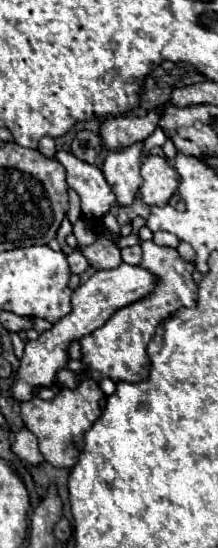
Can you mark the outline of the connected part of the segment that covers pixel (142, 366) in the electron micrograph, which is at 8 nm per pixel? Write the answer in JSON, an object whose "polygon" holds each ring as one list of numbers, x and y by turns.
{"polygon":[[152,240,142,242,142,250,144,254,142,254,140,266,158,276,158,286,148,298,142,298,130,306,120,308,106,320,102,328,82,336,80,346,82,346,82,362,86,364,86,370,72,372,68,368,62,368,56,374,56,380,52,386,76,388,76,380,80,380,80,376,88,376,96,382,100,382,102,378,110,378,114,382,144,382,148,378,150,358,146,354,146,344,150,342,156,326,162,320,172,316,182,306,190,308,196,304,196,284,192,277,196,268,194,264,184,262,174,248,156,246]]}

